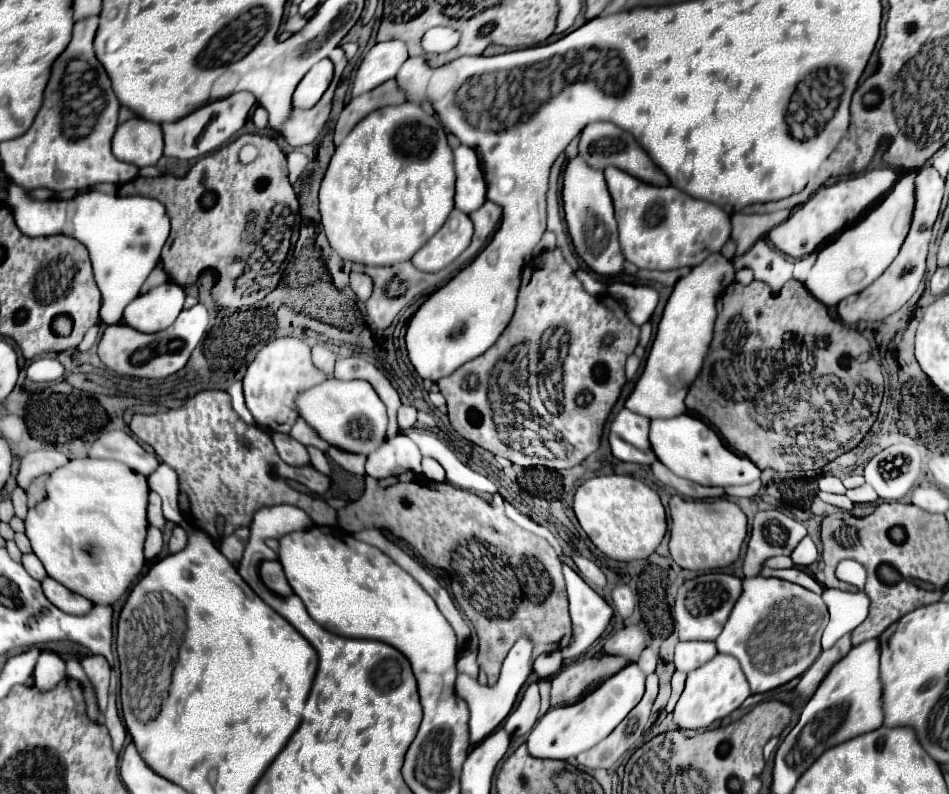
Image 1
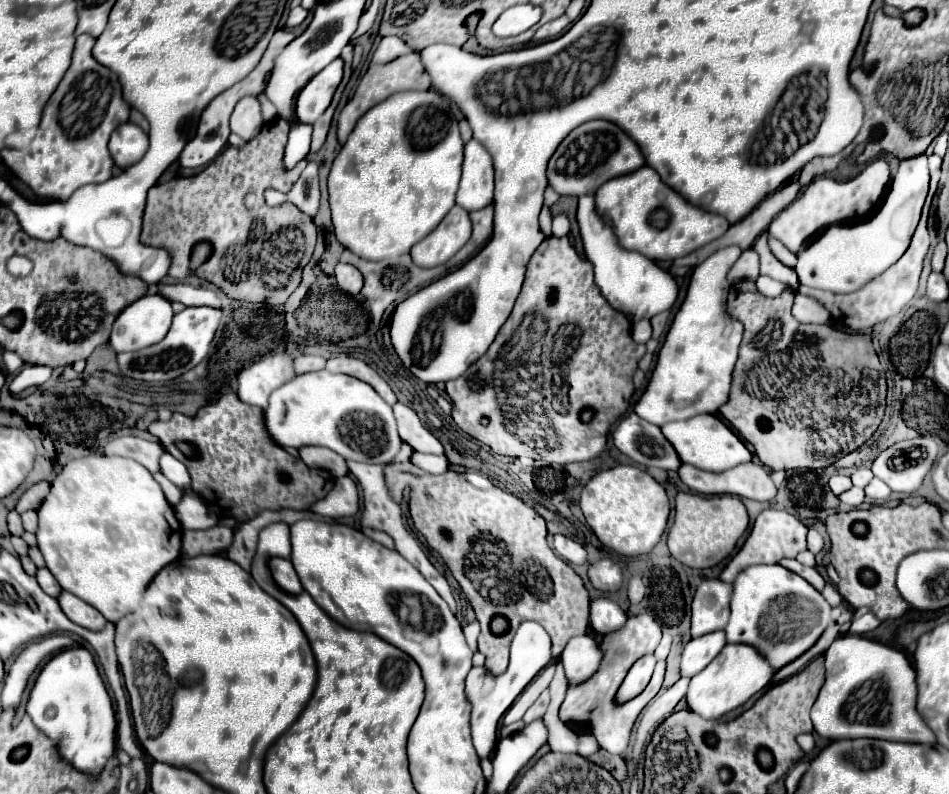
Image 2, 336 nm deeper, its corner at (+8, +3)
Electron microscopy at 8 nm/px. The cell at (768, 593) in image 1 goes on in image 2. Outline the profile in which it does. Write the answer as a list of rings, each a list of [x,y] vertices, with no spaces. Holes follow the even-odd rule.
[[[752,565],[744,569],[736,581],[730,601],[730,621],[726,625],[728,643],[748,643],[756,647],[776,669],[808,651],[824,633],[832,607],[802,577],[782,565]],[[776,619],[782,619],[778,623]]]

